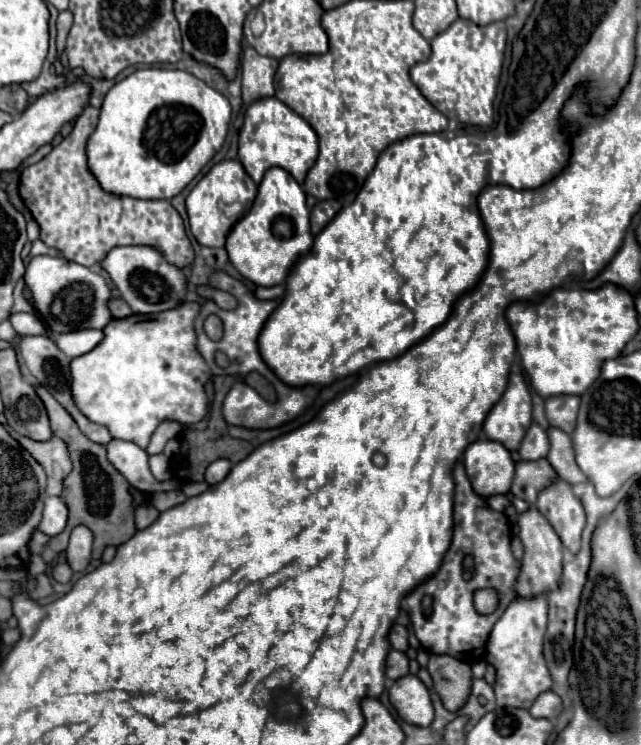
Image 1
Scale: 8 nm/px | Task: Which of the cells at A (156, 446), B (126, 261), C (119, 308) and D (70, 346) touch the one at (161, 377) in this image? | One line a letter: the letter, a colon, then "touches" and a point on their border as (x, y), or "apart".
A: touches (160, 423)
B: touches (160, 311)
C: touches (122, 317)
D: touches (93, 348)

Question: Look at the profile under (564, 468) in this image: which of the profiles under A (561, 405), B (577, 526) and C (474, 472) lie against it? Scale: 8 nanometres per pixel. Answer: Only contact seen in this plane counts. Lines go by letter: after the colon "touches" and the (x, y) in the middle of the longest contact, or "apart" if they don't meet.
A: touches (560, 429)
B: touches (563, 479)
C: apart

